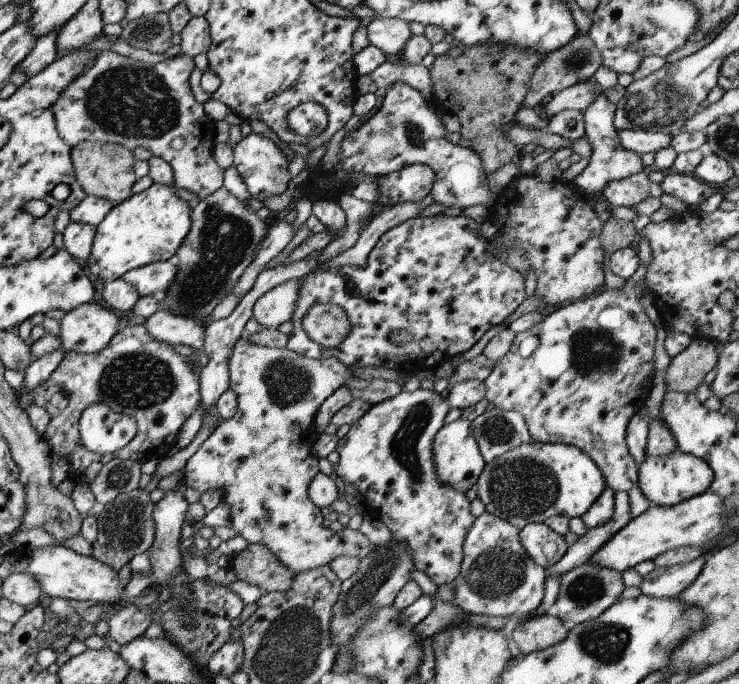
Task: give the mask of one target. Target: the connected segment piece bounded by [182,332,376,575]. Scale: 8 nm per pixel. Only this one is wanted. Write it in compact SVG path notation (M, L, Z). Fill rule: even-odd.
M244 332L242 336L237 338L237 342L233 344L233 350L229 356L227 362L228 368L228 389L235 394L236 398L236 411L229 420L220 420L219 424L212 430L206 441L198 447L197 451L189 457L183 470L183 483L184 487L193 488L193 490L203 494L208 490L219 490L223 492L221 500L229 506L229 520L230 526L235 530L236 534L241 536L245 542L257 543L267 546L273 556L277 557L277 560L291 572L296 575L303 570L311 570L311 568L317 568L319 566L328 565L337 556L350 556L355 557L357 560L365 558L369 552L373 552L373 548L376 548L369 542L367 537L363 535L359 530L351 530L342 528L339 532L333 532L329 527L323 527L321 524L322 516L319 511L319 507L315 506L307 494L307 487L309 481L319 473L317 469L318 457L315 456L311 450L313 449L313 418L315 418L317 409L321 406L321 403L327 398L336 388L343 387L345 382L353 379L351 370L342 365L336 358L329 356L329 358L323 358L323 360L307 358L303 354L297 354L291 350L287 350L287 347L283 348L267 348L267 346L261 346L259 344L251 344L251 340L247 340Z

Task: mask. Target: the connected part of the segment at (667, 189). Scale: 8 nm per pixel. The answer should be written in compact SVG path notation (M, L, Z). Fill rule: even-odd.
M671 170L665 173L660 187L663 193L675 196L687 206L705 202L716 190L711 185L696 179L692 174L679 174Z

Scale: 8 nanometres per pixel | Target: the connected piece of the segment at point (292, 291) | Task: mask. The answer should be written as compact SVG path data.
M301 277L282 282L259 296L251 308L253 318L266 329L276 329L287 322L295 310L299 284Z

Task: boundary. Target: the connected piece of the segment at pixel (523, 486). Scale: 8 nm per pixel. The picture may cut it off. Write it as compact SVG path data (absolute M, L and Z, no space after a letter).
M532 441L484 462L475 487L485 512L520 529L529 523L543 523L555 515L580 518L606 486L599 468L575 446Z

